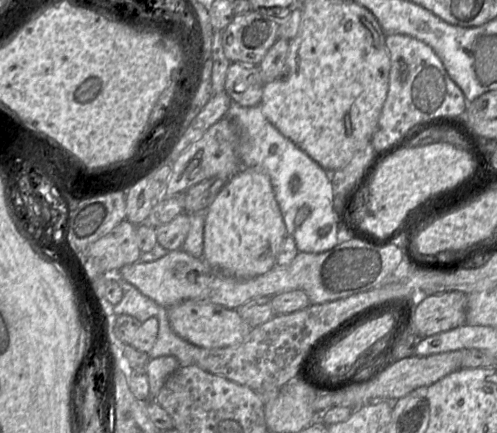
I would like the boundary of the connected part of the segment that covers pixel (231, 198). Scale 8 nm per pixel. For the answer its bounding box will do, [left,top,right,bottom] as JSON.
[202,169,287,278]

